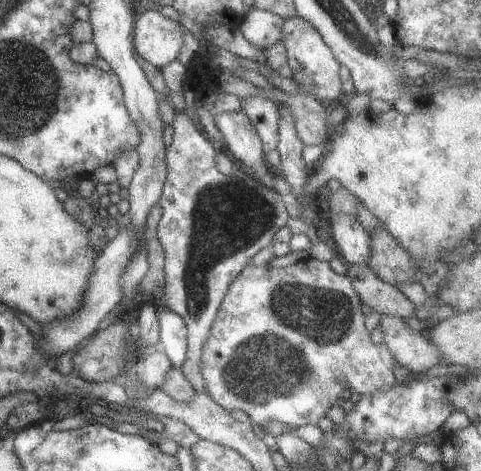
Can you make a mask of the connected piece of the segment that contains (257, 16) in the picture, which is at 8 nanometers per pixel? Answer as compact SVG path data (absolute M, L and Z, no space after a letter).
M250 9L239 23L239 31L258 50L268 50L281 38L283 18L262 9Z

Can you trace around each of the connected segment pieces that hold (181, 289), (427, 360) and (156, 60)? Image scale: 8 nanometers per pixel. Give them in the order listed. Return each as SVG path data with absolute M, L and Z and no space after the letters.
M186 110L178 111L171 122L174 133L172 142L165 152L167 175L159 198L162 216L158 221L157 237L165 256L165 306L170 311L181 314L187 326L187 349L180 368L194 391L204 391L206 381L200 370L201 350L215 321L219 306L234 279L244 270L250 260L262 250L272 245L275 234L286 225L289 216L286 211L288 198L268 189L259 180L248 175L227 176L216 169L214 158L220 148L208 139L198 125L188 117Z
M383 315L379 325L384 331L383 342L394 355L398 365L422 376L432 366L443 364L439 350L431 344L426 333L410 330L398 317Z
M138 9L133 22L133 48L146 62L150 62L150 64L161 69L178 58L180 48L182 48L184 42L185 30L180 21L171 20L160 13L159 10Z

